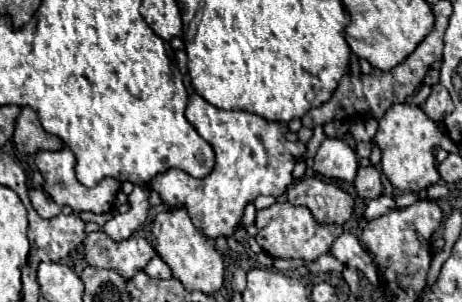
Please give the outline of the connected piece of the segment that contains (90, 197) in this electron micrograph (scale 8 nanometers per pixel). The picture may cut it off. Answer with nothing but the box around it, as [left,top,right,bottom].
[36,149,120,213]

